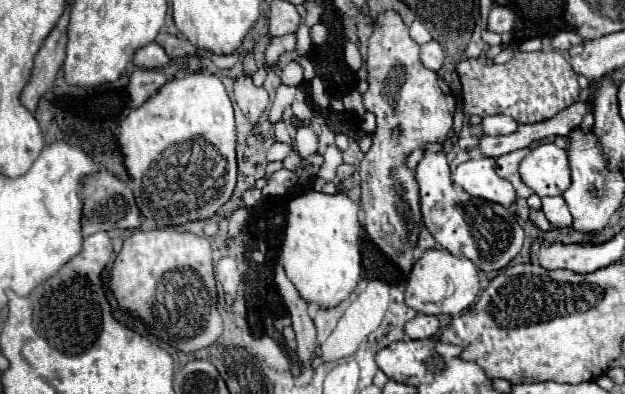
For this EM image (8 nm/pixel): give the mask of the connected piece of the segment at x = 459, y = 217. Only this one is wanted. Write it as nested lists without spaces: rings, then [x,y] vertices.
[[[428,143],[424,157],[414,169],[414,177],[420,189],[420,209],[424,225],[430,229],[436,243],[456,257],[466,257],[476,263],[480,271],[500,271],[504,269],[522,249],[524,231],[516,217],[506,211],[506,207],[478,199],[456,187],[450,179],[448,159],[444,153],[444,143]]]

